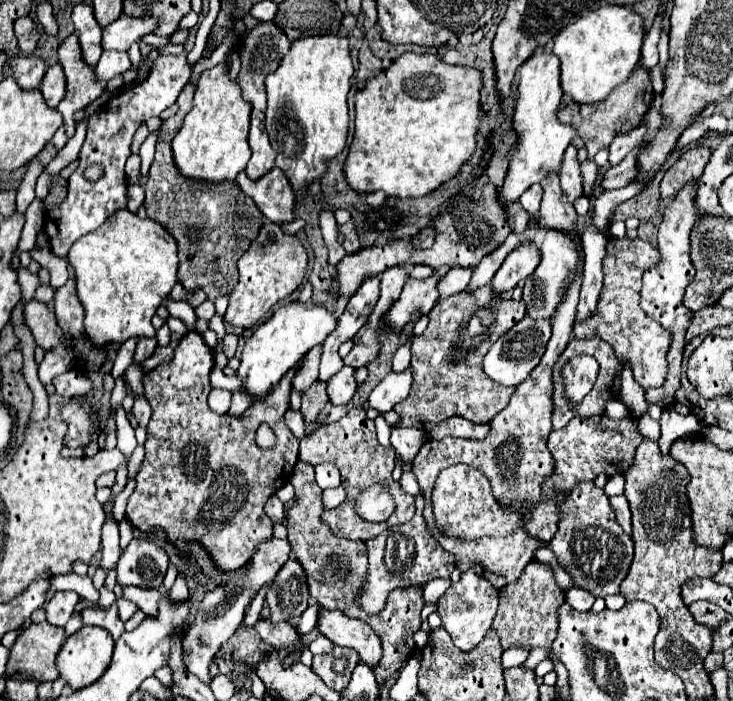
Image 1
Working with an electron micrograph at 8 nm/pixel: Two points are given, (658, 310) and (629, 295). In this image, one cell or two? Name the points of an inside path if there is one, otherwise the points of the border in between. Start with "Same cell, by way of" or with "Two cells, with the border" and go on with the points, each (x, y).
Two cells, with the border (670, 348), (672, 344), (671, 331), (663, 328), (659, 322), (647, 316), (640, 305), (643, 274), (649, 268), (657, 265)

